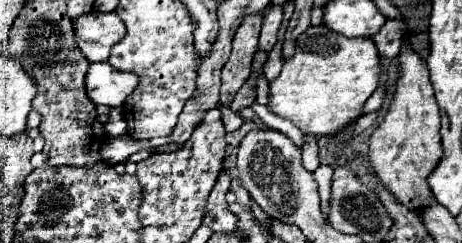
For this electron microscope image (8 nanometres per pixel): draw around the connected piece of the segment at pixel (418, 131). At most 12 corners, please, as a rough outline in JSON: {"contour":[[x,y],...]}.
{"contour":[[406,31],[396,91],[370,135],[378,179],[416,211],[432,199],[440,113]]}

